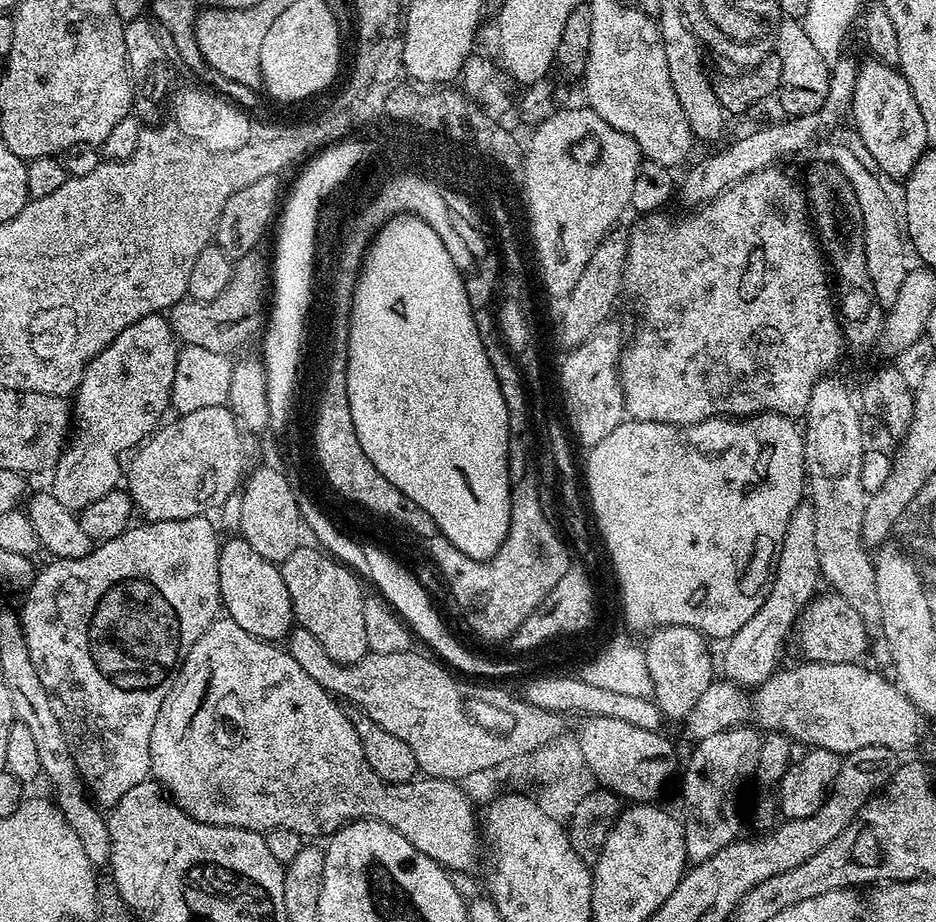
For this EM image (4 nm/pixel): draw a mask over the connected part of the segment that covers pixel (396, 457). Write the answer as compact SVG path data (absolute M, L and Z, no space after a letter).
M401 214L387 221L368 246L360 276L357 278L356 289L353 292L348 350L346 386L348 387L350 414L354 418L354 430L358 434L358 442L362 442L362 450L366 450L366 458L374 462L374 466L394 487L402 490L407 500L422 509L429 521L440 527L437 528L439 535L446 537L458 550L462 550L462 554L475 560L490 559L502 546L510 526L512 484L508 476L506 402L502 402L502 390L498 386L498 378L494 378L490 358L486 358L482 338L478 338L476 313L464 289L463 275L460 269L456 268L440 235L427 221L420 219L417 215Z

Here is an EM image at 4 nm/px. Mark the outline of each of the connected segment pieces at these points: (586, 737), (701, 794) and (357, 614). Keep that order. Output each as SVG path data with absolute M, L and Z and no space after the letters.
M589 715L580 724L578 739L585 766L593 777L601 780L617 796L628 802L648 802L660 792L660 787L672 776L676 756L672 744L660 737L659 731L630 726L622 718Z
M737 726L726 732L710 734L708 738L697 741L690 754L684 774L684 800L680 821L683 826L685 857L691 863L700 863L712 857L718 850L725 848L737 839L738 818L736 816L736 794L742 782L755 773L757 750L760 736L748 729L748 726Z
M301 546L279 565L286 590L290 594L295 623L310 630L318 638L318 646L339 664L353 664L368 655L366 621L362 619L362 606L366 589L353 569L319 547Z

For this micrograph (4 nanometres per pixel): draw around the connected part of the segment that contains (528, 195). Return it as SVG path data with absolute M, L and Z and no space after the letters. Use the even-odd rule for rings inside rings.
M581 106L581 108L564 108L552 113L546 117L536 128L523 157L523 166L525 170L525 186L522 189L522 195L526 198L526 206L528 208L528 220L530 222L530 232L532 240L536 248L536 258L540 268L540 276L544 282L545 290L554 298L564 300L574 290L578 279L582 277L584 268L594 250L599 246L601 241L605 239L607 234L613 231L617 225L616 220L625 212L627 206L631 203L634 182L636 181L640 165L642 163L642 153L640 147L626 134L621 131L614 130L605 119L601 118L592 108Z

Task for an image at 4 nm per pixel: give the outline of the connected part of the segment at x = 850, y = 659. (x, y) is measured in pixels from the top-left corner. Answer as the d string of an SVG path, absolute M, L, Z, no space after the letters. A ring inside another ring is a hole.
M837 594L830 596L817 595L804 605L794 624L794 636L800 643L800 652L805 661L822 664L850 664L861 659L860 655L868 648L870 631L863 624L863 620Z

